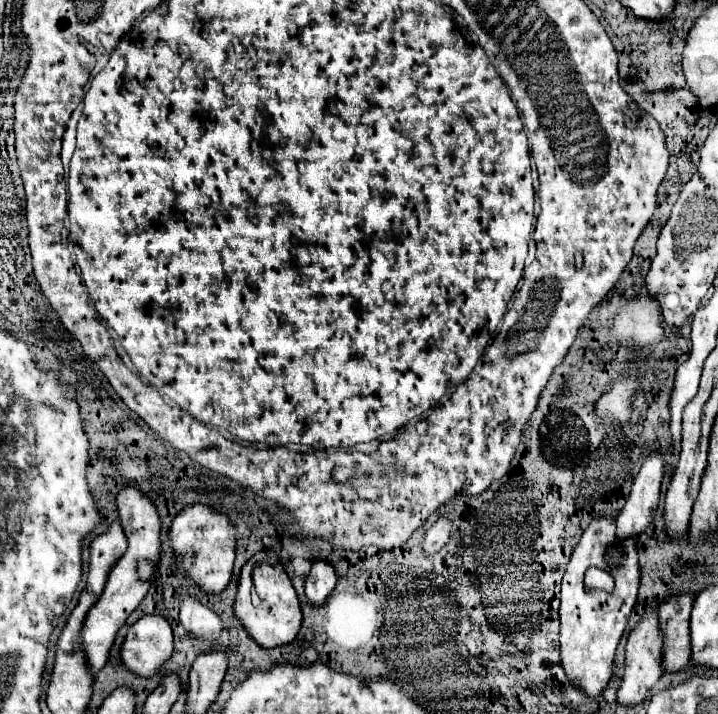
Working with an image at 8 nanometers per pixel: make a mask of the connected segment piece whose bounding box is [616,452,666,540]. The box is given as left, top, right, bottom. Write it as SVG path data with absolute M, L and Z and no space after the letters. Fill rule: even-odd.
M652 452L646 456L638 476L634 478L632 492L626 506L618 514L618 540L642 534L654 520L660 502L660 484L664 478L664 454Z

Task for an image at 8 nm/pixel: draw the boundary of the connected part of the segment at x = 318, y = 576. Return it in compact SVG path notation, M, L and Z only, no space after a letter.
M316 560L312 564L312 572L306 578L306 598L312 606L322 606L326 602L326 598L330 596L330 592L336 586L336 574L334 568L324 562L324 560Z

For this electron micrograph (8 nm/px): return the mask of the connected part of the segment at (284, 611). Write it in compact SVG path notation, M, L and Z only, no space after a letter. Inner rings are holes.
M274 552L256 554L252 560L246 562L246 566L240 572L238 592L232 608L242 628L262 648L290 644L296 638L302 624L302 612L296 590Z

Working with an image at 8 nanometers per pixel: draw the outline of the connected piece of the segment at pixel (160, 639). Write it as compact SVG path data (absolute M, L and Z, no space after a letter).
M144 616L130 626L120 658L132 674L152 678L172 656L172 628L162 616Z

